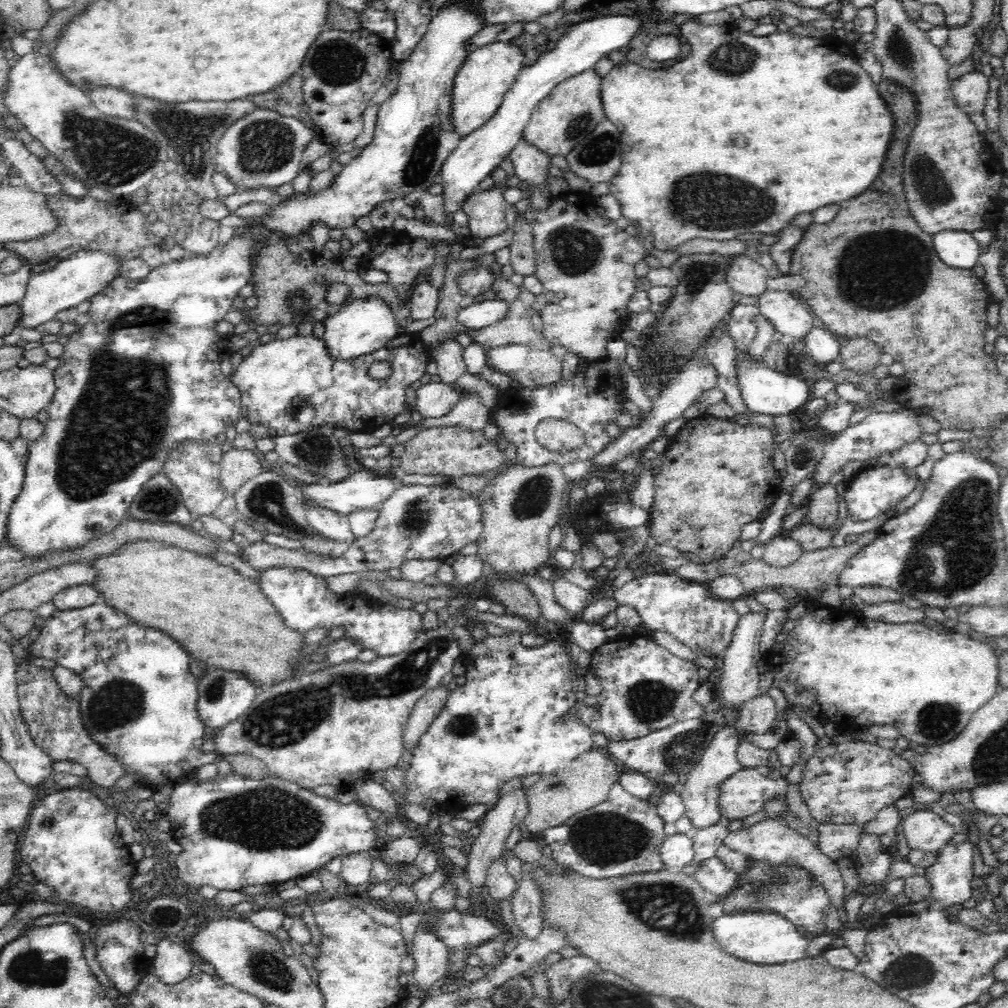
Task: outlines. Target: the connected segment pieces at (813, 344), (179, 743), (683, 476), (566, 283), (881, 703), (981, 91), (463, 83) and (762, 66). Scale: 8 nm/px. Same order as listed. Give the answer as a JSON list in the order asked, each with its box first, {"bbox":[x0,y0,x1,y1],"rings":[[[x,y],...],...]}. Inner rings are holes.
[{"bbox":[804,328,842,366],"rings":[[[814,328],[804,338],[810,360],[814,364],[820,364],[820,366],[828,366],[840,356],[840,350],[842,350],[842,342],[840,340],[842,340],[840,336],[836,336],[830,330],[822,330],[822,328]]]},{"bbox":[28,604,220,792],"rings":[[[94,604],[94,606],[86,606],[86,608],[76,608],[76,610],[56,610],[50,618],[46,618],[46,624],[44,624],[44,630],[40,632],[40,636],[36,640],[32,640],[32,644],[28,646],[28,656],[34,656],[34,658],[50,658],[54,660],[58,666],[64,666],[64,668],[70,668],[74,670],[76,674],[82,676],[84,680],[84,688],[80,692],[80,702],[82,702],[82,718],[86,722],[86,728],[90,732],[90,738],[94,738],[98,744],[102,744],[108,752],[112,754],[118,754],[120,762],[132,772],[136,774],[140,786],[144,788],[150,788],[156,792],[158,786],[162,784],[178,784],[180,780],[188,780],[188,778],[194,778],[196,770],[204,764],[212,764],[212,762],[218,762],[220,756],[218,754],[204,754],[200,748],[204,746],[204,728],[202,724],[198,722],[198,678],[194,678],[190,674],[190,654],[188,650],[176,642],[170,634],[166,634],[164,630],[158,630],[158,628],[152,628],[152,626],[140,626],[138,622],[134,622],[128,614],[120,612],[118,608],[110,606],[110,604]]]},{"bbox":[650,416,782,564],"rings":[[[702,416],[686,420],[686,424],[670,438],[668,450],[662,456],[662,464],[654,470],[654,504],[650,512],[650,532],[658,546],[678,548],[700,556],[706,564],[718,562],[740,540],[746,524],[762,518],[766,510],[778,502],[782,494],[782,478],[774,468],[774,432],[760,426],[740,426],[736,420]]]},{"bbox":[526,192,650,362],"rings":[[[566,192],[566,194],[558,196],[558,198],[554,198],[548,210],[544,210],[544,212],[540,212],[540,210],[528,210],[526,216],[530,218],[530,222],[532,222],[532,226],[534,226],[534,240],[536,240],[534,248],[536,248],[536,256],[538,256],[538,270],[536,270],[536,276],[538,276],[538,280],[544,284],[544,294],[546,294],[546,298],[548,298],[546,308],[540,312],[540,314],[542,314],[542,320],[544,320],[542,336],[546,338],[548,344],[552,344],[552,346],[562,346],[562,348],[566,348],[566,352],[570,352],[570,354],[574,354],[574,356],[578,356],[578,358],[586,358],[586,360],[592,360],[592,362],[604,360],[606,354],[608,354],[608,352],[606,352],[608,342],[614,340],[614,338],[620,338],[620,334],[628,328],[628,318],[630,318],[630,314],[632,314],[628,304],[630,304],[630,300],[632,300],[634,294],[636,294],[636,272],[634,272],[634,266],[638,266],[638,262],[644,262],[644,258],[648,256],[650,246],[648,246],[646,242],[642,242],[638,236],[632,236],[632,234],[628,234],[624,228],[616,226],[616,222],[614,222],[612,218],[602,216],[602,214],[598,212],[598,198],[592,196],[590,192],[588,192],[588,194],[586,194],[586,192]]]},{"bbox":[766,600,1000,750],"rings":[[[798,600],[790,610],[788,610],[788,618],[784,622],[782,634],[778,634],[778,642],[774,646],[774,650],[770,650],[766,654],[776,678],[774,678],[774,686],[780,688],[786,698],[792,704],[802,704],[806,710],[812,710],[816,720],[832,720],[832,722],[844,722],[846,718],[850,718],[850,726],[848,728],[858,728],[858,726],[868,726],[868,724],[888,724],[888,726],[896,726],[898,734],[904,736],[912,746],[924,746],[928,750],[938,748],[938,746],[946,746],[950,742],[954,742],[970,724],[970,720],[974,718],[974,714],[978,714],[978,710],[982,710],[998,692],[1000,692],[1000,658],[994,652],[994,644],[992,642],[976,642],[966,634],[956,634],[954,630],[938,630],[936,628],[928,628],[924,624],[904,624],[904,626],[894,626],[888,622],[880,622],[880,620],[872,620],[872,618],[850,618],[850,616],[834,616],[830,610],[824,610],[818,602],[814,600]]]},{"bbox":[950,70,990,116],"rings":[[[978,70],[966,72],[964,76],[960,76],[950,84],[952,84],[952,100],[956,102],[958,110],[962,110],[968,116],[984,114],[990,80],[982,72]]]},{"bbox":[448,42,524,138],"rings":[[[494,42],[494,44],[488,44],[488,46],[478,48],[478,50],[474,48],[474,52],[468,54],[466,60],[460,64],[458,74],[452,80],[452,88],[450,88],[452,90],[452,96],[450,96],[452,110],[448,112],[448,118],[452,120],[452,130],[450,132],[454,136],[458,136],[458,138],[466,138],[466,136],[474,134],[476,130],[480,130],[482,126],[486,126],[490,122],[490,118],[494,118],[494,114],[498,114],[498,110],[500,110],[500,106],[502,106],[502,102],[504,102],[510,86],[516,82],[518,72],[524,68],[522,64],[524,64],[522,52],[518,48],[514,48],[514,46],[510,46],[510,44]]]},{"bbox":[602,22,898,276],"rings":[[[684,22],[682,36],[688,40],[692,48],[682,62],[676,62],[668,70],[642,68],[642,64],[628,62],[628,64],[614,66],[614,70],[604,80],[604,86],[602,86],[604,112],[606,112],[606,118],[622,132],[622,144],[624,144],[622,164],[618,172],[608,180],[610,194],[618,198],[622,206],[622,216],[626,216],[628,222],[636,220],[640,228],[652,232],[652,244],[660,252],[666,252],[666,248],[676,246],[680,242],[688,242],[690,238],[710,238],[710,240],[724,242],[724,240],[734,240],[740,234],[756,232],[756,234],[766,234],[766,236],[776,238],[776,242],[770,246],[770,256],[774,258],[776,266],[780,266],[778,274],[786,276],[788,266],[790,266],[790,256],[796,244],[800,242],[802,234],[806,232],[806,228],[800,228],[794,224],[794,218],[800,214],[814,214],[816,210],[822,210],[828,204],[836,204],[842,200],[852,202],[852,198],[868,190],[872,182],[876,182],[878,174],[882,172],[898,116],[894,116],[892,112],[894,108],[890,108],[888,102],[882,98],[878,84],[874,84],[870,74],[858,64],[858,58],[854,58],[854,50],[840,50],[842,42],[836,38],[828,38],[828,36],[806,38],[792,32],[776,32],[772,36],[754,36],[754,34],[736,30],[732,24],[720,26],[720,24],[700,24],[700,22]]]}]

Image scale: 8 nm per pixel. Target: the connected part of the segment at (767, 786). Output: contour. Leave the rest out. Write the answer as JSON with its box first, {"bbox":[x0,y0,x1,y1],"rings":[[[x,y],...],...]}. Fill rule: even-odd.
{"bbox":[720,768,788,820],"rings":[[[744,768],[734,774],[730,780],[722,784],[720,794],[720,812],[726,820],[744,820],[756,814],[772,794],[786,794],[788,792],[786,778],[766,778],[758,772],[758,768]]]}

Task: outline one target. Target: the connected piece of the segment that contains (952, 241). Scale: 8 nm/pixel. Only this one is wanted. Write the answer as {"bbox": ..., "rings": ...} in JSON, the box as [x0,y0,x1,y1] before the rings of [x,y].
{"bbox":[934,230,986,270],"rings":[[[946,230],[942,234],[934,236],[934,246],[938,250],[938,258],[948,268],[960,268],[960,270],[972,270],[978,264],[978,258],[986,252],[986,248],[972,238],[968,232],[958,230]]]}

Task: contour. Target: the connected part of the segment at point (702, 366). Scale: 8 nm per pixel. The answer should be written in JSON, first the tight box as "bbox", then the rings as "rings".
{"bbox":[592,358,720,468],"rings":[[[694,358],[692,362],[688,362],[688,364],[682,368],[682,372],[678,372],[678,374],[674,376],[674,380],[672,380],[668,386],[662,388],[662,394],[652,400],[650,412],[644,414],[642,420],[640,420],[638,424],[634,424],[632,428],[624,428],[624,432],[620,434],[620,438],[612,440],[612,442],[606,446],[606,450],[604,450],[602,454],[598,454],[598,458],[592,460],[592,464],[598,466],[598,468],[608,468],[608,466],[614,466],[614,464],[616,464],[620,458],[624,458],[624,456],[634,456],[634,454],[640,456],[640,452],[642,452],[646,446],[650,446],[656,438],[664,436],[664,426],[666,426],[668,422],[680,418],[682,412],[684,412],[688,406],[692,406],[706,390],[716,388],[716,386],[718,386],[718,380],[720,380],[720,374],[718,374],[718,366],[714,366],[714,362],[704,360],[704,358],[698,358],[698,360]]]}

